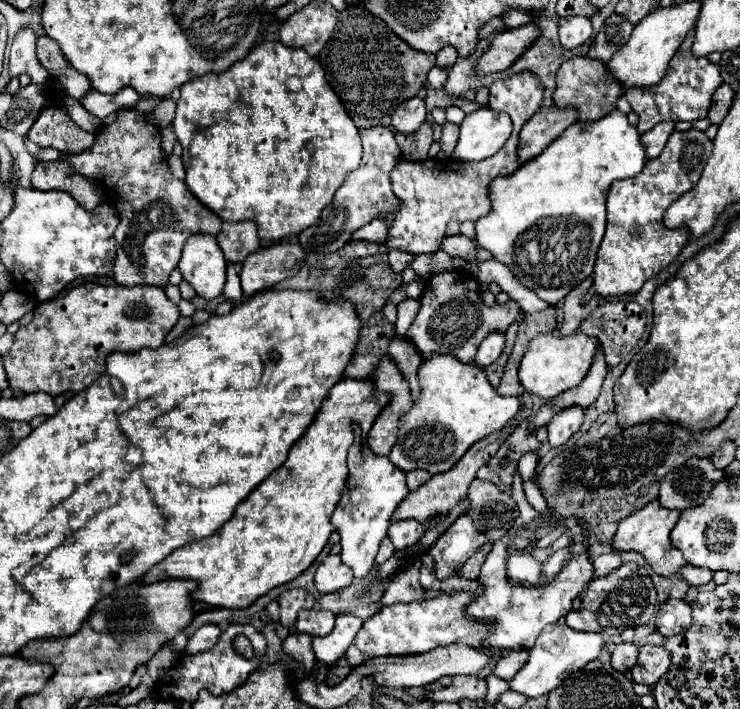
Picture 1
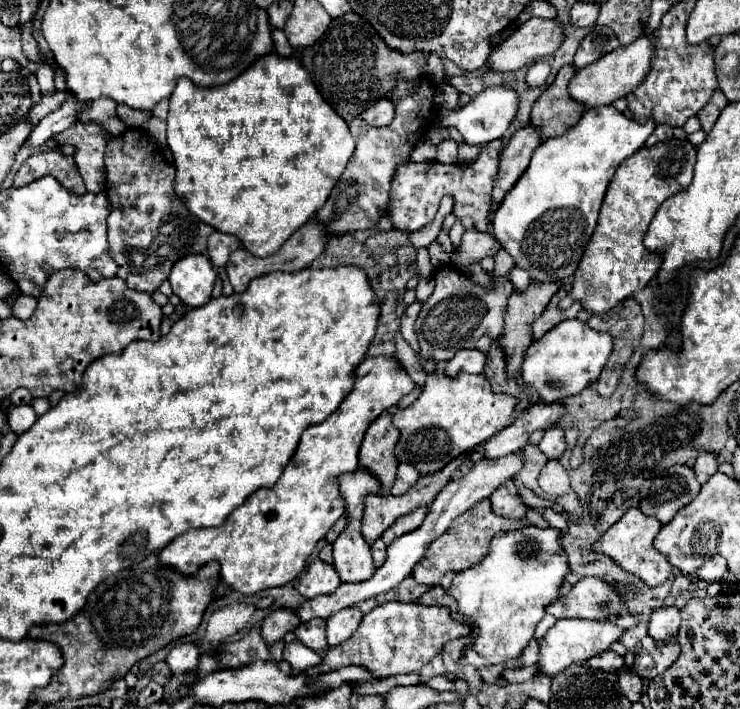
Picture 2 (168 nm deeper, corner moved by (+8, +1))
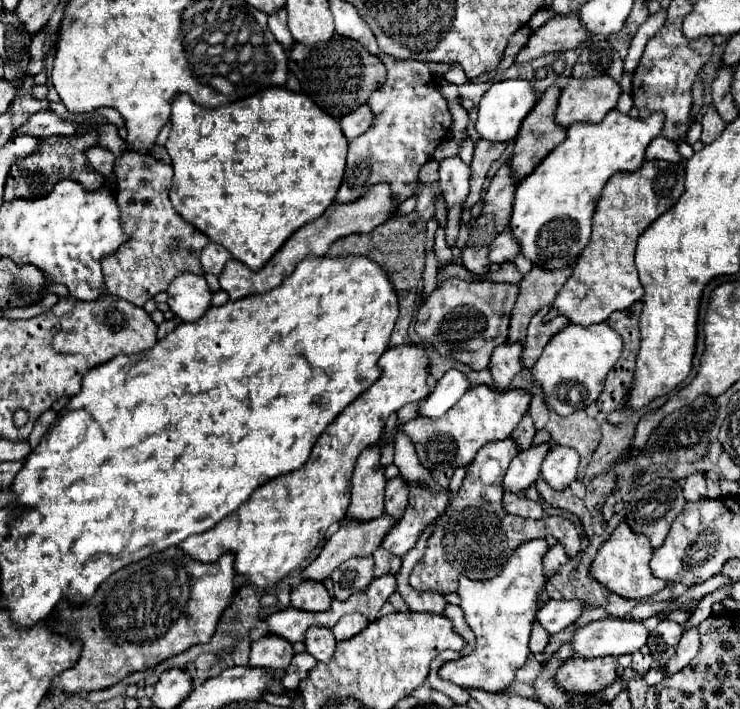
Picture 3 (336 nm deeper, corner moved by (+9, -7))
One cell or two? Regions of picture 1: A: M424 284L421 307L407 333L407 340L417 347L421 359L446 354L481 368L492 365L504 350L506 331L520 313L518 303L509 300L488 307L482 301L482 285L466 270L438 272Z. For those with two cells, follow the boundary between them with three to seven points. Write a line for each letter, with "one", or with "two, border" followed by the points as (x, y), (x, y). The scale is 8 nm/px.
A: two, border (505, 333), (497, 331), (490, 333), (477, 346), (473, 363)

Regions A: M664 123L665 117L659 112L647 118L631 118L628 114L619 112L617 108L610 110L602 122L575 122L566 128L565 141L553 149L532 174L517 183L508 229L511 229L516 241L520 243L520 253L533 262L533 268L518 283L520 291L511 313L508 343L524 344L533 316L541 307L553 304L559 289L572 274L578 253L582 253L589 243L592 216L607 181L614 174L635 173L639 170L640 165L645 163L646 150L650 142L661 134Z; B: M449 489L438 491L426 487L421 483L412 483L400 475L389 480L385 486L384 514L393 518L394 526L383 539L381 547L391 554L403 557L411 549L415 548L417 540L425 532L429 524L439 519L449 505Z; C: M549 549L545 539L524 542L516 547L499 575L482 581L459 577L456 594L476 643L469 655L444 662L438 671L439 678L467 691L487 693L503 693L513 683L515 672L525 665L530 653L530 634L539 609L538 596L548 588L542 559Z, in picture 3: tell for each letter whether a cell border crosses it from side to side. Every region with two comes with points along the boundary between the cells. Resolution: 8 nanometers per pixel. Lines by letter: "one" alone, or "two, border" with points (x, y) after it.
A: two, border (533, 265), (538, 264), (552, 271), (563, 269), (570, 264), (572, 266)
B: two, border (404, 479), (403, 481), (408, 488), (407, 502), (404, 512), (394, 525)
C: one

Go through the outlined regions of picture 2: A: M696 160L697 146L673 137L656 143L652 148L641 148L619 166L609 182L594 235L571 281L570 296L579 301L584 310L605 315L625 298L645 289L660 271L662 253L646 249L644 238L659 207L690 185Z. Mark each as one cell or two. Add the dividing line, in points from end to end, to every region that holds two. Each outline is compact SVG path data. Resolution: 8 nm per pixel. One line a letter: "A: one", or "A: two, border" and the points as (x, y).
A: one

